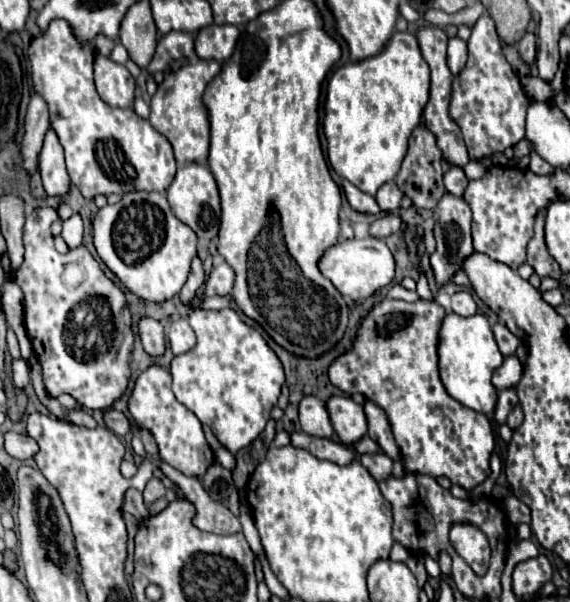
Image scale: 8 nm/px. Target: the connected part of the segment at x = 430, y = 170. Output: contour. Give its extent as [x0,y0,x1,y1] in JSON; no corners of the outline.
[395,124,445,208]

